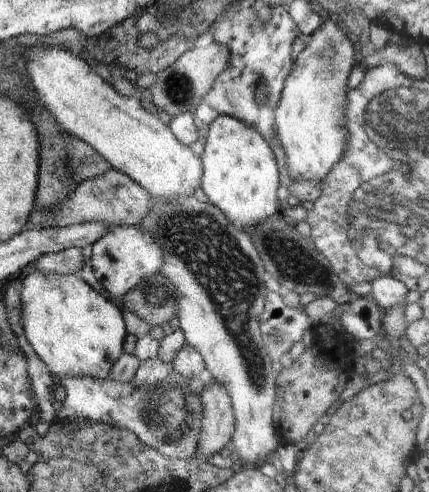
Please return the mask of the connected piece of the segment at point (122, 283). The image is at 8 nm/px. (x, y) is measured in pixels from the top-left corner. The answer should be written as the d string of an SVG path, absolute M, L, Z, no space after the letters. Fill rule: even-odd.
M111 225L105 234L92 244L91 266L93 274L107 290L110 298L119 301L143 279L155 275L163 264L163 251L153 236L141 225L122 227Z

